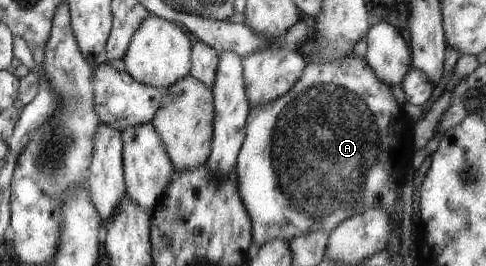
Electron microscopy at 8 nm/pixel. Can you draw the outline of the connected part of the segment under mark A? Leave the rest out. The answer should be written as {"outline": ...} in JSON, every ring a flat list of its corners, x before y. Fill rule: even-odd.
{"outline":[[353,54,346,55,343,59,336,59,329,63,306,63,300,78,298,78,288,92,281,94,278,98,267,102,265,105,249,107,244,125,245,135,232,172,236,176,240,200,251,222,251,242,256,243,256,246,262,246,270,239,278,239,288,243,296,236,305,235,310,231,329,233,343,220,370,207,384,209,383,211,389,216,390,224,401,222,402,201,400,200,401,192,398,190,400,188,398,186,398,176,392,174,390,170,384,170,386,152,382,152,382,148,380,148,380,138,387,136,390,139,392,136,390,120,396,114,398,114,398,104,390,92,390,87,378,80,377,76,374,76,374,73,368,68,363,58,356,57]]}

